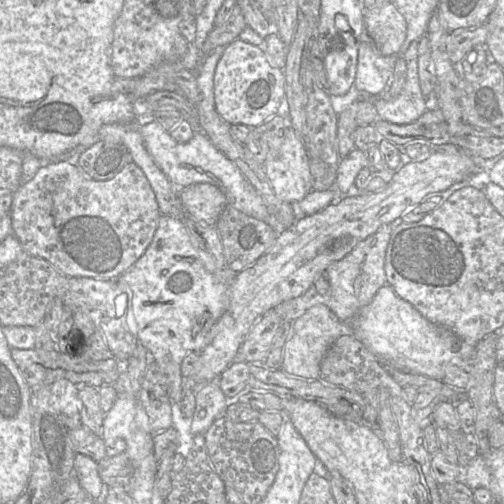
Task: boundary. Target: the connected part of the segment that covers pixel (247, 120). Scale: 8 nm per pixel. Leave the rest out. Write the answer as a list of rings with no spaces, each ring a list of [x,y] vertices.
[[[237,38],[225,46],[217,62],[213,89],[214,107],[220,117],[230,124],[244,124],[252,128],[276,115],[285,97],[285,76],[283,69],[270,64],[264,50]]]

